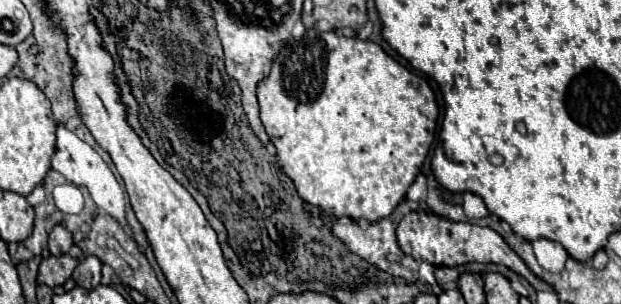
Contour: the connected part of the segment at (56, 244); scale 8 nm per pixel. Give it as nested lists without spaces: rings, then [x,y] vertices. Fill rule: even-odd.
[[[55,225],[49,233],[49,251],[53,255],[63,255],[63,253],[69,253],[71,245],[73,245],[71,231],[65,225]]]

